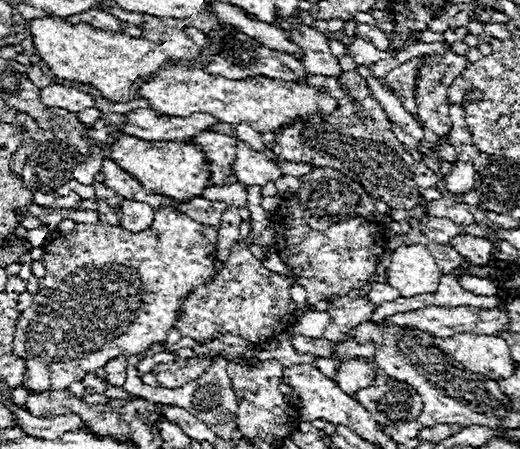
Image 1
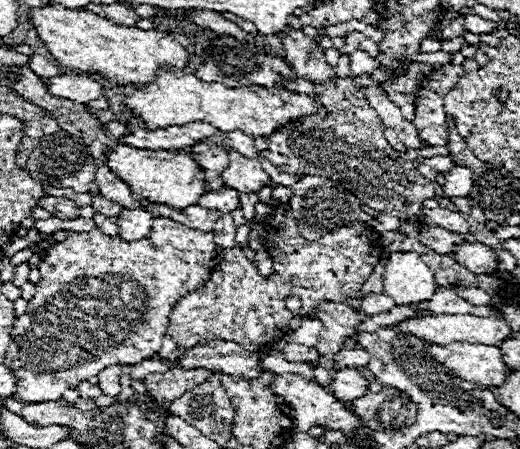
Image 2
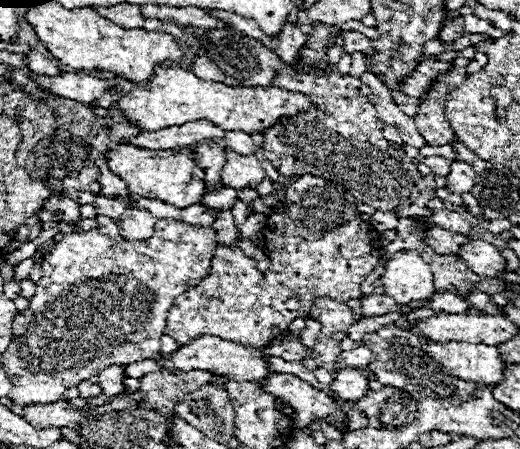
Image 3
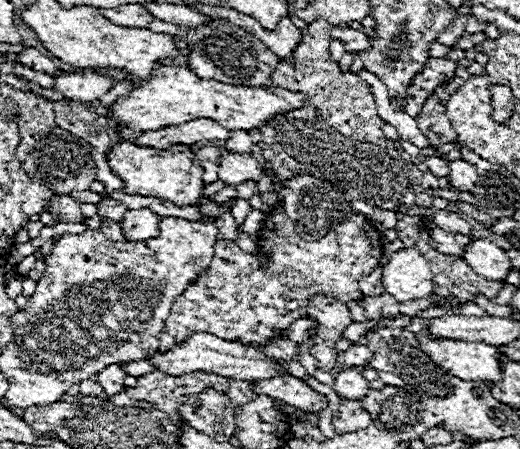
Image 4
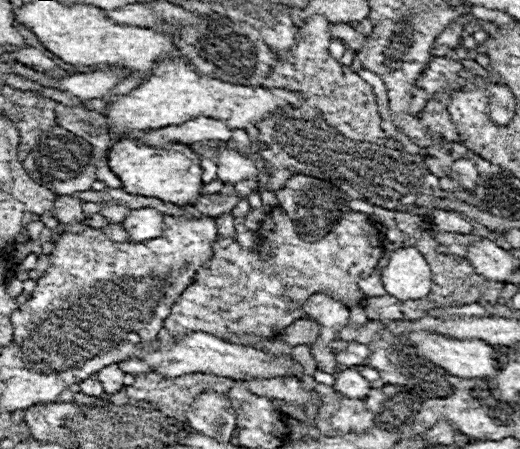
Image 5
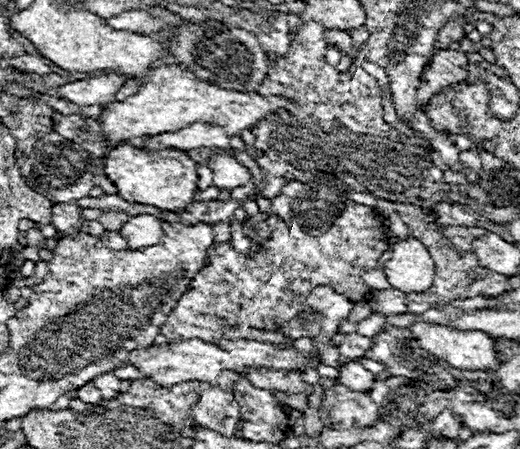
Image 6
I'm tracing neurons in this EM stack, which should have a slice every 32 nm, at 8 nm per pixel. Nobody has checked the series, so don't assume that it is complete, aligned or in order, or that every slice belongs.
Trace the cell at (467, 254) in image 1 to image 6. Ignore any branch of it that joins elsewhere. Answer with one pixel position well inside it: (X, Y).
(502, 257)

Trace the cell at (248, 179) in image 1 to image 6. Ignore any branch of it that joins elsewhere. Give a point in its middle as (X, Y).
(229, 174)

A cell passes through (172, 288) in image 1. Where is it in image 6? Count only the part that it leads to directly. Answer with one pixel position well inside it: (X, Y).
(102, 303)

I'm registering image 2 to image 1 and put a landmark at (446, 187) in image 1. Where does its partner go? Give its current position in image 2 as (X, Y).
(441, 196)

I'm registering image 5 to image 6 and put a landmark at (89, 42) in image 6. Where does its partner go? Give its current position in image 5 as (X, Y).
(92, 35)

